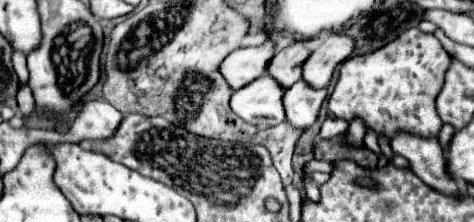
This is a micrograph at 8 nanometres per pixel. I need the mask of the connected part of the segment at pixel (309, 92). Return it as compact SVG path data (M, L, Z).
M297 81L293 87L287 89L283 97L287 121L301 129L311 127L317 121L319 109L325 99L327 99L327 89L315 89L305 81Z

